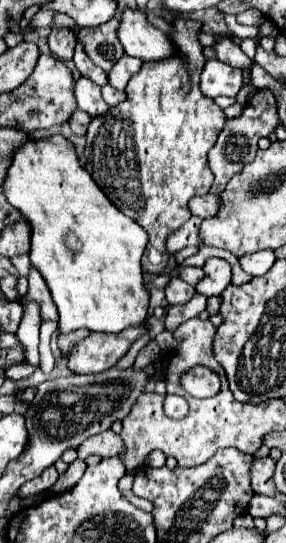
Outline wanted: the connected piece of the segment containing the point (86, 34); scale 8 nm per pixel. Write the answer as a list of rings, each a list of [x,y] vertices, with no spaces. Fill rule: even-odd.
[[[112,18],[106,24],[100,24],[96,28],[82,28],[78,32],[78,40],[84,46],[84,52],[104,72],[110,72],[114,64],[124,56],[124,48],[116,36],[116,30],[118,20]]]

